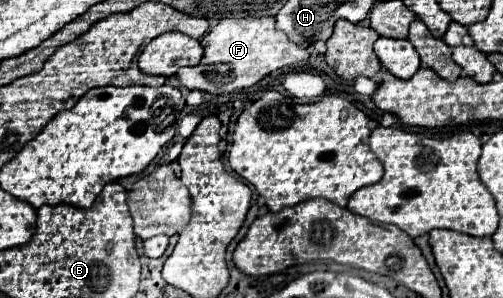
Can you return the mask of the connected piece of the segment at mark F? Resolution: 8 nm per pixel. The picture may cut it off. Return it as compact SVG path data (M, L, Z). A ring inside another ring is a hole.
M223 18L211 28L211 44L205 46L205 54L197 66L185 66L177 70L177 80L189 90L201 90L211 94L237 92L255 86L263 76L273 70L291 66L299 60L299 48L287 40L287 36L275 30L273 18Z

